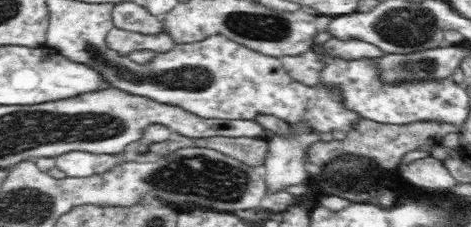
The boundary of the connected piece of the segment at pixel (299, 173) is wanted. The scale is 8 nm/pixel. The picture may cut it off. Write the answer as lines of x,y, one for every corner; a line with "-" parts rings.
308,123
292,124
290,135
275,136
268,140
269,154
266,156
262,171
269,185
271,194
291,186
307,184
310,171
306,166
306,149
319,141
319,132
313,130

